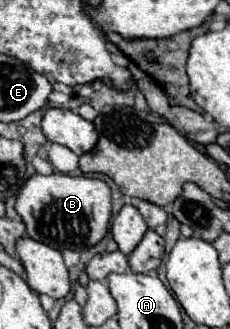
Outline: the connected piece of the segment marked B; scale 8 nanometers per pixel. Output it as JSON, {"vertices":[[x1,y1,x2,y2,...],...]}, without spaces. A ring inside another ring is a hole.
{"vertices":[[64,173,32,175,16,199,16,211,22,217,28,237,46,243,58,251,82,251,96,245,106,233,112,217,110,187,98,177,70,177]]}

